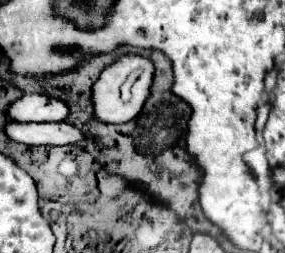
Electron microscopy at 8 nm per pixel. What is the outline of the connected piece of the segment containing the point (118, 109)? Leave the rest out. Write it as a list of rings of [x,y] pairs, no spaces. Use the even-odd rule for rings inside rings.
[[[123,54],[123,56],[117,58],[113,64],[109,64],[109,66],[101,72],[99,80],[97,80],[95,86],[93,86],[93,102],[95,102],[95,116],[97,116],[97,120],[109,122],[109,124],[123,124],[123,122],[133,120],[133,118],[141,112],[145,100],[149,98],[149,92],[151,92],[151,86],[153,86],[153,76],[155,76],[155,64],[153,64],[149,58],[143,58],[143,56],[139,56],[139,54]],[[137,68],[143,68],[143,74],[139,76],[139,80],[137,80],[135,86],[133,86],[133,96],[131,96],[131,100],[129,100],[129,102],[123,102],[121,96],[119,96],[119,88],[121,88],[121,84],[125,82],[125,78],[127,78],[133,70],[137,70]]]

